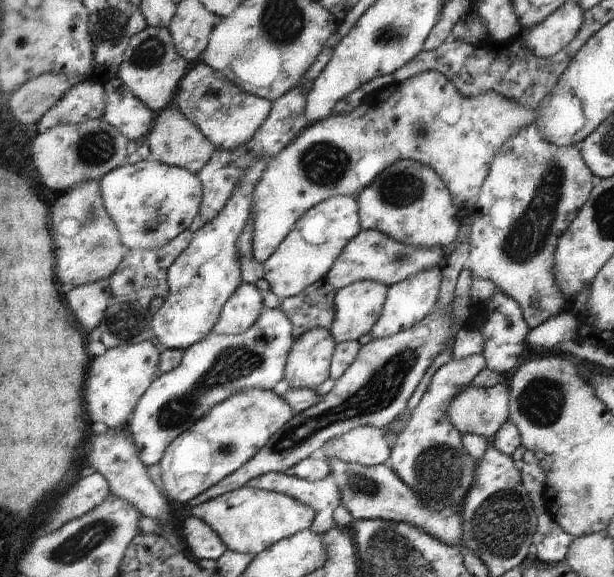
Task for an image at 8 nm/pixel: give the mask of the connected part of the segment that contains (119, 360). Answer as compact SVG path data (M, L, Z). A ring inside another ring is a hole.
M143 341L132 345L121 345L98 357L91 357L88 370L86 372L85 390L83 390L83 400L85 400L85 410L91 422L103 422L109 429L121 429L126 426L126 422L131 418L135 406L143 393L156 377L155 372L160 363L162 348L155 341Z

